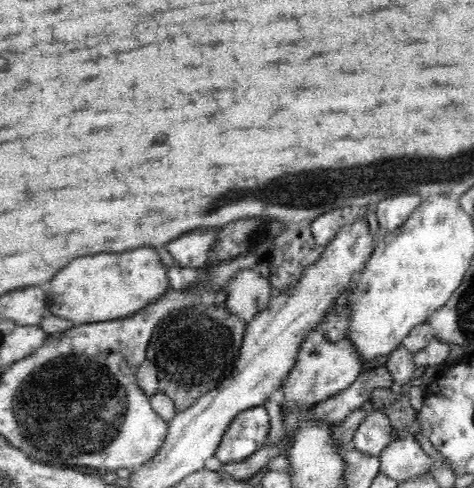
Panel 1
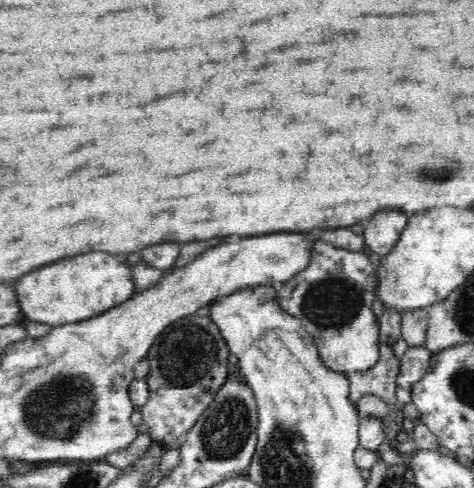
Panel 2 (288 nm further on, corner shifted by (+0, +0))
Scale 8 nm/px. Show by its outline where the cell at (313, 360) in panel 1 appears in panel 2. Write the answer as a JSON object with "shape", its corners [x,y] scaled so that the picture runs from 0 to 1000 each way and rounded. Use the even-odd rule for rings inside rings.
{"shape":[[[675,488],[662,492],[662,508],[654,520],[654,533],[641,553],[633,553],[620,570],[595,582],[586,594],[586,623],[591,631],[612,643],[616,652],[629,652],[662,705],[671,709],[671,730],[709,766],[772,766],[772,758],[785,758],[802,738],[802,660],[785,635],[789,619],[789,586],[793,586],[793,549],[781,537],[776,516],[734,516],[722,508],[709,508],[692,496],[679,496]]]}

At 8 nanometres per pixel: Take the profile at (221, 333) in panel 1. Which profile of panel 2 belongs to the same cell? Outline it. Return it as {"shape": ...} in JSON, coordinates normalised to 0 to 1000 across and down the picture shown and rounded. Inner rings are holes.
{"shape":[[[443,631],[439,635],[418,635],[418,643],[401,643],[397,652],[380,652],[376,660],[359,660],[350,676],[329,693],[312,721],[316,738],[316,766],[312,766],[312,795],[321,799],[321,816],[304,836],[291,840],[291,861],[312,869],[312,889],[325,902],[359,906],[359,914],[380,918],[388,906],[384,898],[414,873],[414,865],[426,857],[426,848],[447,832],[456,807],[468,799],[477,779],[485,775],[481,766],[481,742],[489,742],[489,721],[468,689],[464,668],[443,652]]]}

